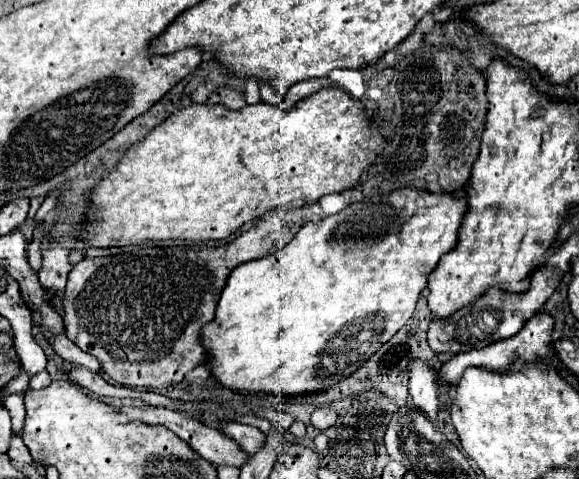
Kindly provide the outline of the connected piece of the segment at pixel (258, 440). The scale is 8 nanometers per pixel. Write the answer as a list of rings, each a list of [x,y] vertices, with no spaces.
[[[231,422],[231,424],[225,426],[223,432],[229,434],[233,440],[237,440],[237,444],[249,454],[257,454],[267,442],[267,438],[265,438],[265,434],[261,430],[257,430],[253,426],[247,426],[247,424]]]

